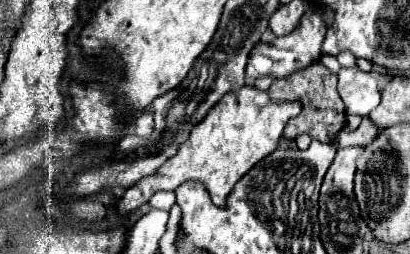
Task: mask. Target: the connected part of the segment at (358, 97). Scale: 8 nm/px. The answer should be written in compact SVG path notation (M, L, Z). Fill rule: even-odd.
M342 67L338 71L338 93L346 105L346 113L362 117L370 115L380 103L376 79L358 67Z

